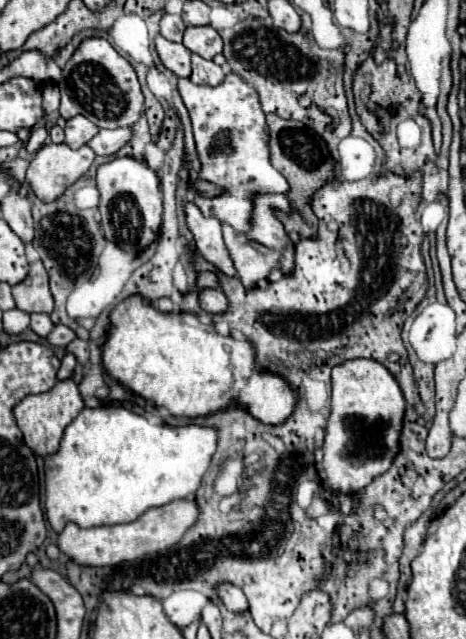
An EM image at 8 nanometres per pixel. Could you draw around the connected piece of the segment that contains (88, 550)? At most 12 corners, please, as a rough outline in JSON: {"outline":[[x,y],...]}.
{"outline":[[180,498],[130,524],[68,522],[58,548],[116,566],[172,548],[200,518]]}

